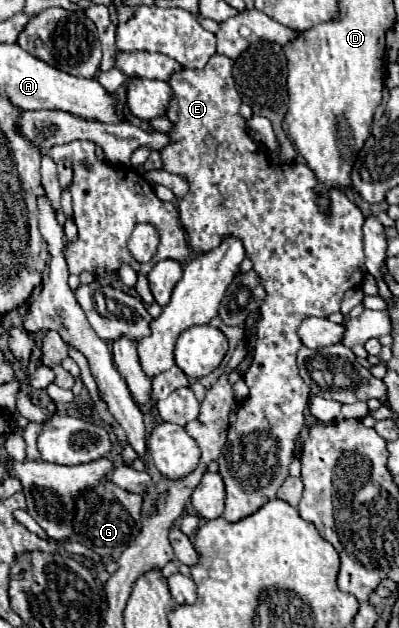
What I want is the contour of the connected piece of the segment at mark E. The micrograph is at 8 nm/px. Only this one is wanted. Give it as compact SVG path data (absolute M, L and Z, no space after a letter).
M214 55L206 69L190 71L182 69L168 81L176 93L170 101L166 117L174 123L170 131L172 143L166 145L160 155L164 169L188 179L190 191L180 199L178 211L184 231L188 233L190 247L198 253L206 253L220 245L228 233L236 233L244 241L246 255L254 263L254 271L260 275L266 289L264 305L260 307L260 321L256 325L256 345L252 355L252 365L244 379L250 389L246 403L236 411L236 425L228 429L230 463L220 463L220 475L226 485L226 511L222 519L236 523L252 513L256 513L266 501L276 497L278 487L288 477L288 465L294 459L294 443L304 427L304 411L308 407L308 385L300 381L296 373L296 353L302 347L298 339L298 325L306 317L328 317L340 311L342 297L348 289L360 287L366 275L364 247L362 247L362 211L342 193L330 191L332 209L330 215L320 213L316 207L316 177L304 163L272 167L266 151L246 133L244 119L240 117L240 95L232 79L232 61L224 55Z

